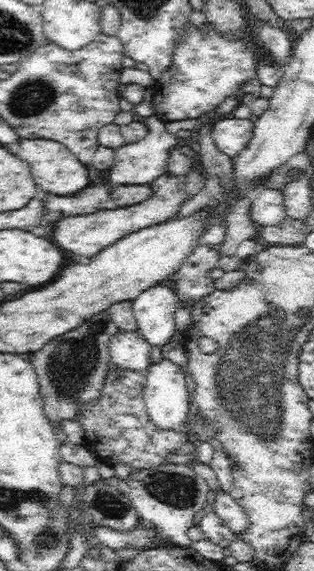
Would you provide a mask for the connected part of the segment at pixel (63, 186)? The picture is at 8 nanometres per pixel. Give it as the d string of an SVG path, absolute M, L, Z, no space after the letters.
M19 139L17 145L21 145L17 149L18 157L27 161L34 183L44 189L45 193L73 195L89 185L89 167L61 143L49 139Z

